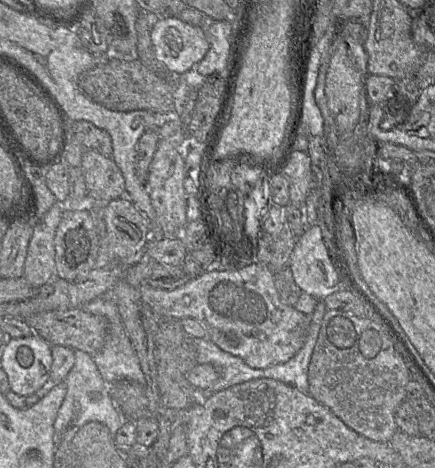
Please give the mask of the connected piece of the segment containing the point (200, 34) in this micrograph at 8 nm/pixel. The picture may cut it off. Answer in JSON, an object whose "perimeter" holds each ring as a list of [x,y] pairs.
{"perimeter":[[[177,16],[159,17],[150,30],[150,39],[157,60],[169,71],[180,75],[188,75],[209,49],[203,28],[184,22]]]}

